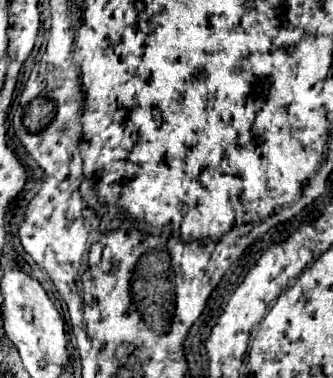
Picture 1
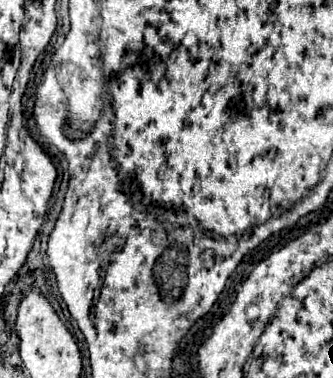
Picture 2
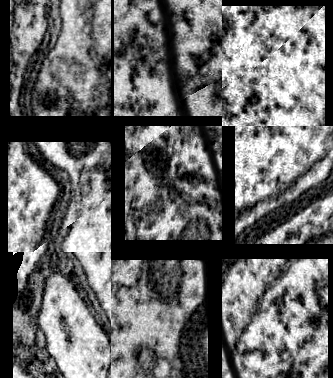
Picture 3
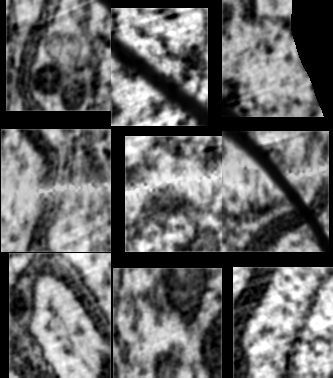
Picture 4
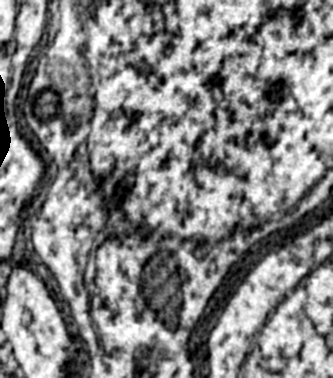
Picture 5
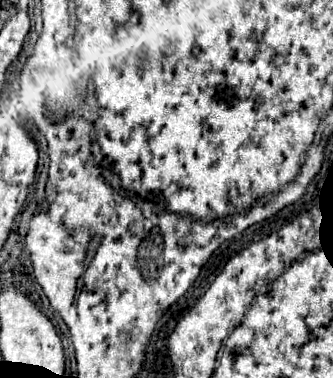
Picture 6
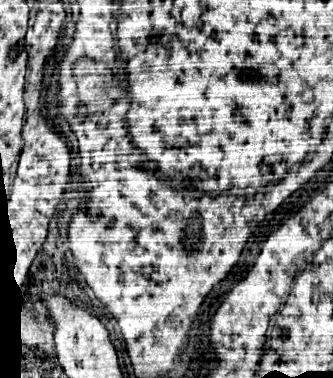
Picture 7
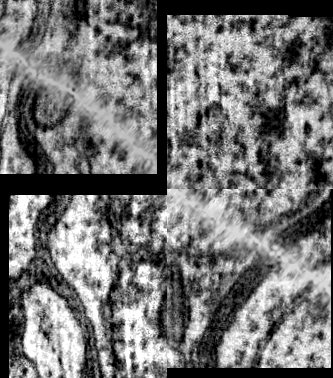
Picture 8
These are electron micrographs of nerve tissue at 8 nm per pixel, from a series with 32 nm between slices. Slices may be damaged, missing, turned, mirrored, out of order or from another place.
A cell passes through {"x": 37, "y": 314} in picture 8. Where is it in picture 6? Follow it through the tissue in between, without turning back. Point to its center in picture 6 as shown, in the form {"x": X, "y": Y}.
{"x": 34, "y": 352}

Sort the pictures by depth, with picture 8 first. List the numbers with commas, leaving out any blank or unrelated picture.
8, 1, 5, 4, 3, 2, 6, 7

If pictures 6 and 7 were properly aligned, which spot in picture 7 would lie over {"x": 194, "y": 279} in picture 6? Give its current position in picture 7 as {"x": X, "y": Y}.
{"x": 235, "y": 261}

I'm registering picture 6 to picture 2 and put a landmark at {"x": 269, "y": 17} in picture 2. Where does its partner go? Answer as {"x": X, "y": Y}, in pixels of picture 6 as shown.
{"x": 253, "y": 7}

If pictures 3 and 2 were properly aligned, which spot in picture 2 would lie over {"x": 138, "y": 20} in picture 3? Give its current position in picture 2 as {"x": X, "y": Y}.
{"x": 148, "y": 33}

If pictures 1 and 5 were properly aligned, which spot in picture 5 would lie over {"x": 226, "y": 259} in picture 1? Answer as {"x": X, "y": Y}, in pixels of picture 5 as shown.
{"x": 226, "y": 264}

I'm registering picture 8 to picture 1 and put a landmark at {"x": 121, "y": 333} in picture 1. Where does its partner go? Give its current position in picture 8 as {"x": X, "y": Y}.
{"x": 151, "y": 357}

